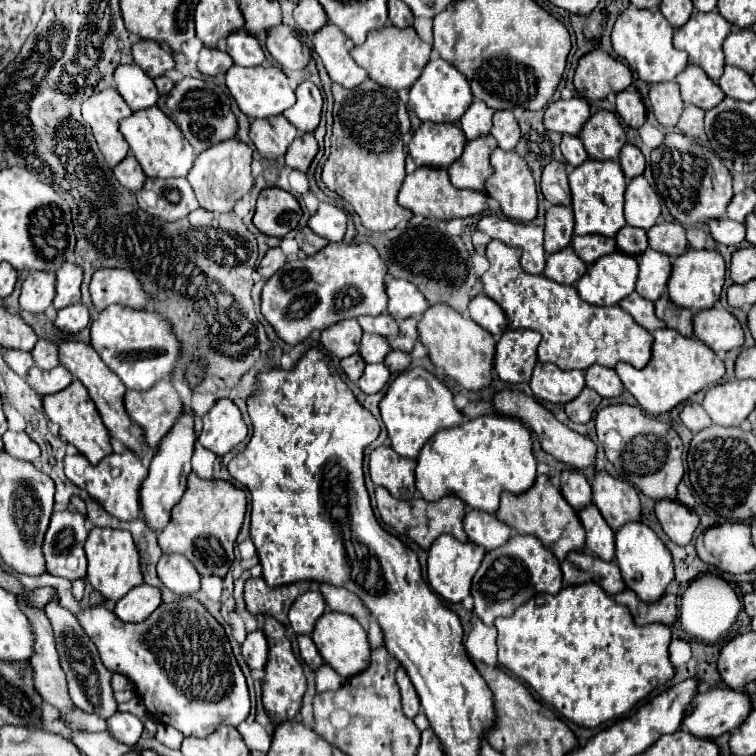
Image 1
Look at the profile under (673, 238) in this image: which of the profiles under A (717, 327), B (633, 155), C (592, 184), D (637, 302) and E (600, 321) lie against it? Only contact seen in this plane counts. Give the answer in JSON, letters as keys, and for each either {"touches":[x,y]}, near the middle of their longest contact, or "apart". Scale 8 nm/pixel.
{"A":"apart","B":"apart","C":"apart","D":"apart","E":"apart"}

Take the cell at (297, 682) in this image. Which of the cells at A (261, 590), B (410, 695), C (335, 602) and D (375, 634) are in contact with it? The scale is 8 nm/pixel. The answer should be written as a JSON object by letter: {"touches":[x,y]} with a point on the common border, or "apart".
{"A":{"touches":[275,619]},"B":"apart","C":"apart","D":"apart"}

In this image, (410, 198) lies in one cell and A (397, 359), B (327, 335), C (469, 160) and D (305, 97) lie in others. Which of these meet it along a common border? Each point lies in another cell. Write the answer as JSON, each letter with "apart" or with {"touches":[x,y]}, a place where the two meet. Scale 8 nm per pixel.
{"A":"apart","B":"apart","C":{"touches":[459,187]},"D":"apart"}

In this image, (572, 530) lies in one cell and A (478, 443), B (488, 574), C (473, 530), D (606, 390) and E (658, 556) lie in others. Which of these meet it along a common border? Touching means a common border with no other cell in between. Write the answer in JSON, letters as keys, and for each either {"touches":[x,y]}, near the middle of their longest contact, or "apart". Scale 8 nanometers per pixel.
{"A":{"touches":[514,493]},"B":{"touches":[541,542]},"C":{"touches":[504,522]},"D":"apart","E":"apart"}

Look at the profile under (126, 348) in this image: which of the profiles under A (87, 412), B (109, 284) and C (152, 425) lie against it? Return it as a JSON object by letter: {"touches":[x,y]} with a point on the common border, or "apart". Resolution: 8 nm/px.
{"A":"apart","B":{"touches":[121,305]},"C":{"touches":[149,387]}}

